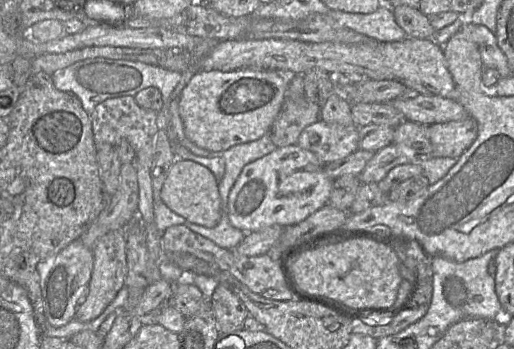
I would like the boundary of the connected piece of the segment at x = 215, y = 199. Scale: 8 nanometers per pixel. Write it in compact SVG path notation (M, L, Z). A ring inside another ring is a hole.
M182 159L173 163L164 181L160 199L173 212L191 223L213 228L220 222L222 210L219 182L208 168L194 161Z

